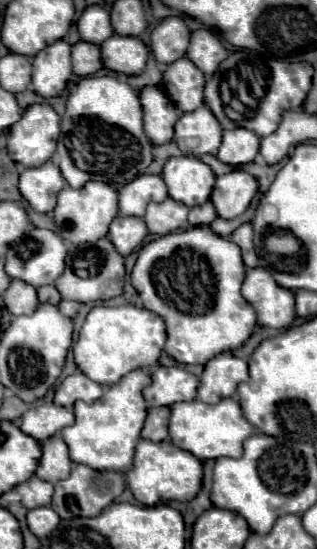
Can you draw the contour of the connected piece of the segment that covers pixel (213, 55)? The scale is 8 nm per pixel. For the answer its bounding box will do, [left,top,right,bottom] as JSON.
[186,29,228,73]

